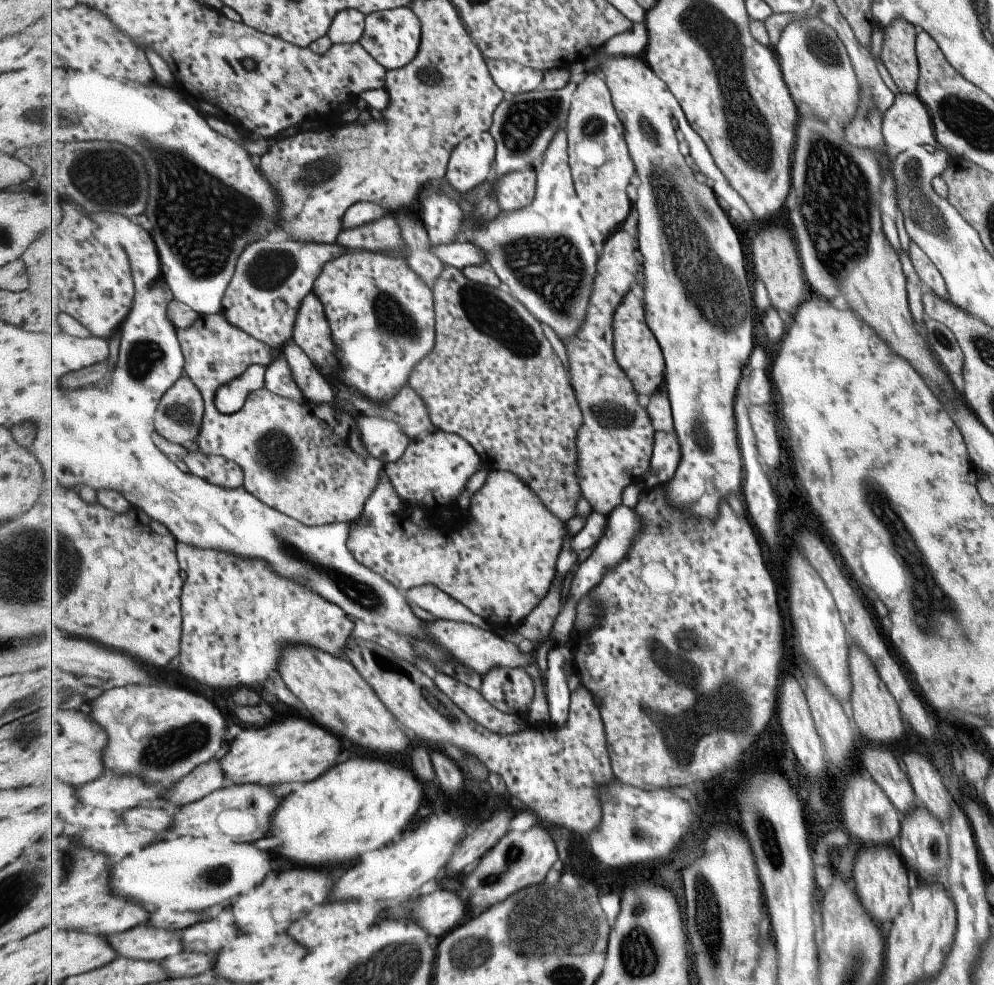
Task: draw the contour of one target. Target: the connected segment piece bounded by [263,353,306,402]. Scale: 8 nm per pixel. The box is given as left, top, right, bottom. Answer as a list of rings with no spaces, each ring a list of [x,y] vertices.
[[[281,353],[265,368],[265,389],[279,396],[294,400],[306,400],[294,377],[293,369],[287,360],[286,354]]]

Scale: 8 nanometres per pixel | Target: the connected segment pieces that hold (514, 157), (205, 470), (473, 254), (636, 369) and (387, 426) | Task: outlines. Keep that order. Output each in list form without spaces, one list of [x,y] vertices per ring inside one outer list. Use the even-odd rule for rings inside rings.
[[[581,61],[581,62],[578,62],[577,64],[573,65],[573,66],[571,66],[571,68],[569,69],[570,70],[570,79],[569,79],[569,82],[566,84],[566,87],[564,89],[557,89],[556,91],[548,91],[547,89],[539,88],[539,89],[535,89],[534,91],[529,91],[528,93],[519,93],[519,94],[514,95],[514,96],[508,96],[507,98],[505,98],[505,100],[500,104],[500,108],[497,108],[497,110],[496,110],[496,112],[494,114],[494,121],[493,121],[493,124],[491,125],[491,128],[490,128],[490,133],[496,138],[496,143],[497,143],[496,162],[495,162],[495,166],[493,169],[493,175],[497,176],[497,178],[493,178],[493,180],[491,180],[491,181],[494,181],[495,179],[498,179],[499,177],[505,176],[507,173],[510,173],[513,171],[526,170],[527,168],[536,168],[536,166],[538,165],[538,162],[543,162],[544,154],[546,153],[546,150],[548,149],[549,143],[553,140],[555,133],[559,129],[565,128],[565,126],[567,126],[567,124],[568,124],[568,116],[569,116],[570,108],[572,105],[573,94],[575,94],[575,91],[577,90],[577,87],[579,86],[579,83],[587,76],[587,68],[588,68],[588,66],[586,65],[586,61]]]
[[[156,430],[151,432],[155,446],[166,456],[176,455],[193,474],[220,486],[237,488],[244,484],[244,470],[240,464],[221,455],[210,455],[197,448],[191,451],[178,443],[170,443]]]
[[[464,239],[457,240],[452,245],[432,246],[432,249],[445,265],[456,266],[462,271],[468,266],[489,263],[488,254],[478,244]]]
[[[637,274],[637,282],[633,283],[630,293],[623,297],[623,301],[617,307],[614,316],[614,346],[616,357],[625,374],[632,380],[639,396],[645,398],[657,394],[664,389],[666,360],[662,346],[653,334],[652,328],[647,324],[644,302],[639,298],[643,282],[639,280],[641,274]]]
[[[358,414],[356,418],[360,437],[371,456],[387,466],[400,461],[411,440],[399,423],[381,418]]]

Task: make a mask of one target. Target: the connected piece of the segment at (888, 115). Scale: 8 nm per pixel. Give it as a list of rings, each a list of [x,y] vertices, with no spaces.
[[[915,93],[895,94],[894,101],[882,116],[880,129],[888,162],[891,154],[903,153],[925,144],[943,149],[935,140],[926,106]]]

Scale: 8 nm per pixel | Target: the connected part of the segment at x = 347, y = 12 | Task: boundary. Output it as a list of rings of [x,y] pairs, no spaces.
[[[345,9],[334,18],[328,35],[334,43],[359,43],[366,31],[366,17],[360,10]]]

